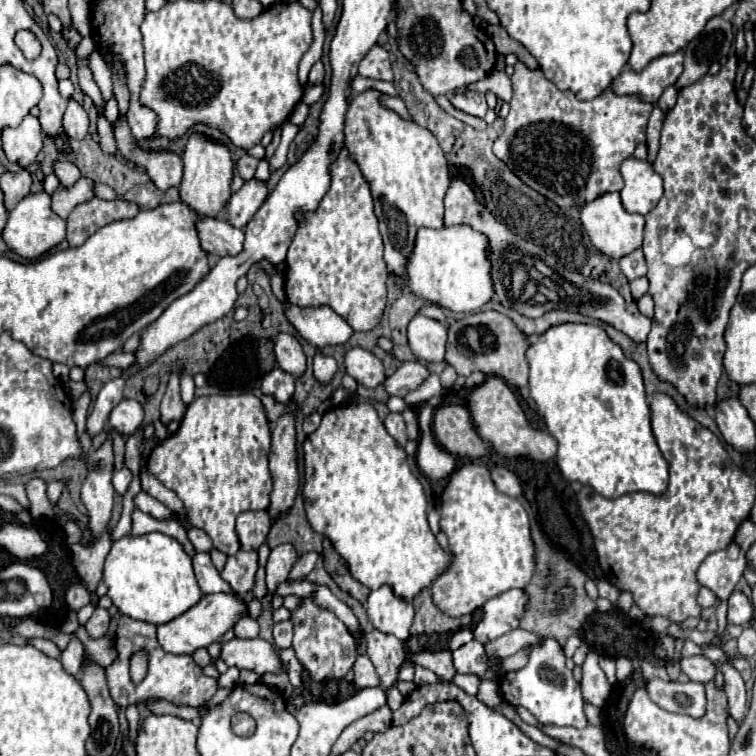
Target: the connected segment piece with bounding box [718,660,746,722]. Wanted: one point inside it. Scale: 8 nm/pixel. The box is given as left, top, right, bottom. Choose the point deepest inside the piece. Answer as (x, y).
(733, 684)

